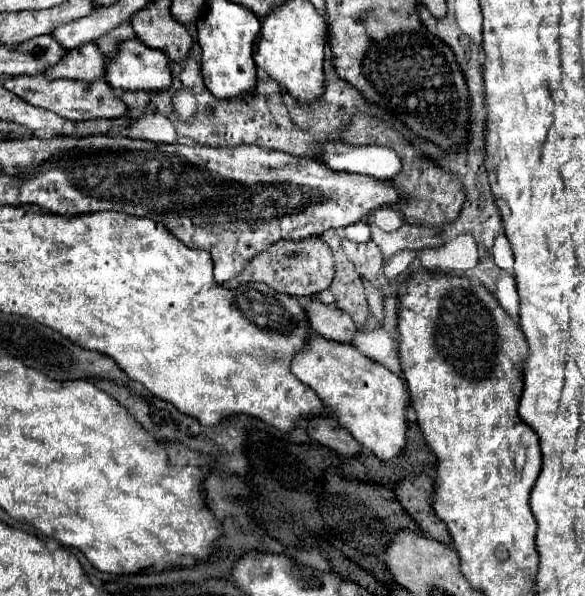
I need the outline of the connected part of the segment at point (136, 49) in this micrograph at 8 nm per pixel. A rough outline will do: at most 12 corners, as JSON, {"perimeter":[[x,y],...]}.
{"perimeter":[[127,40],[105,80],[123,92],[171,86],[165,52]]}

